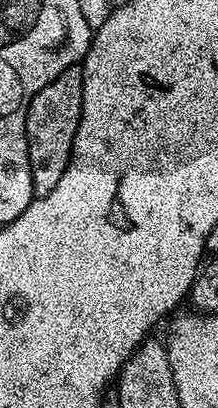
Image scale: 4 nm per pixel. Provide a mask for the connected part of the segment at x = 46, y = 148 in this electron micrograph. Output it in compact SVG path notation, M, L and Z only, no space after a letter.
M72 65L32 97L25 116L28 161L36 198L50 194L63 177L73 150L75 131L82 113L83 67Z

